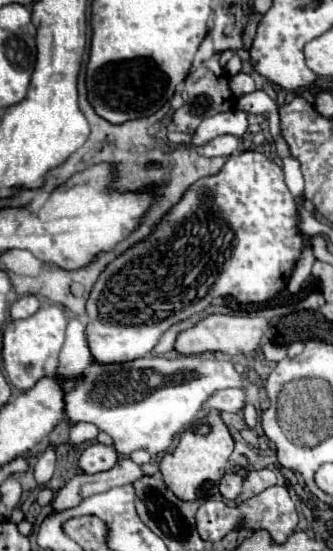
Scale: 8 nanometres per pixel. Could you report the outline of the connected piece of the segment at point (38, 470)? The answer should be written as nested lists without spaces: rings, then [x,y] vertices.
[[[51,447],[45,449],[45,453],[37,459],[35,463],[35,481],[39,485],[45,485],[51,477],[53,477],[53,469],[55,469],[55,451]]]

